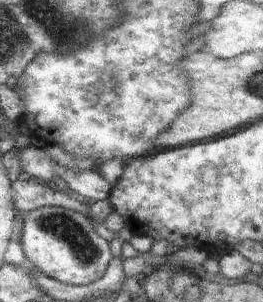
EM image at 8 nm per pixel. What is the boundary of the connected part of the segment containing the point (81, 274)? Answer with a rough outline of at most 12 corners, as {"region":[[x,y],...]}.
{"region":[[59,206],[22,215],[17,242],[51,279],[86,286],[105,273],[110,242]]}

